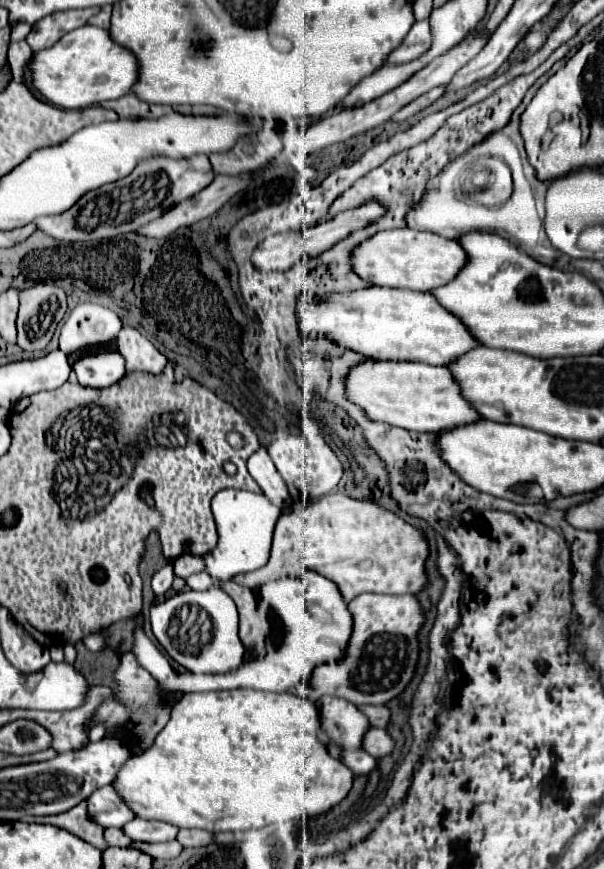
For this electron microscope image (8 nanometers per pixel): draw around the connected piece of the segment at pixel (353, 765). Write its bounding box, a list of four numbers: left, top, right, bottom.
[316,696,376,776]

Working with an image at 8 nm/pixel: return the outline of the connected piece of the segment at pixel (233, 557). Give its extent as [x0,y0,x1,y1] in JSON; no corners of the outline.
[204,488,282,581]

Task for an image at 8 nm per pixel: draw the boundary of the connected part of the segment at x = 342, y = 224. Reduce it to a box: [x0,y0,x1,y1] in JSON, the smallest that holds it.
[250,202,384,272]

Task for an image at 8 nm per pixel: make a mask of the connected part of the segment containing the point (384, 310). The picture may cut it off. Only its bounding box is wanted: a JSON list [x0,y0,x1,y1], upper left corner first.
[296,286,480,366]

